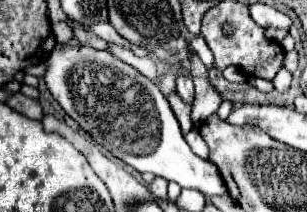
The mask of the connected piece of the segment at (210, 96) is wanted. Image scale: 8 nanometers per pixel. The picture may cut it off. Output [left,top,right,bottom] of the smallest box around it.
[189,49,223,125]

